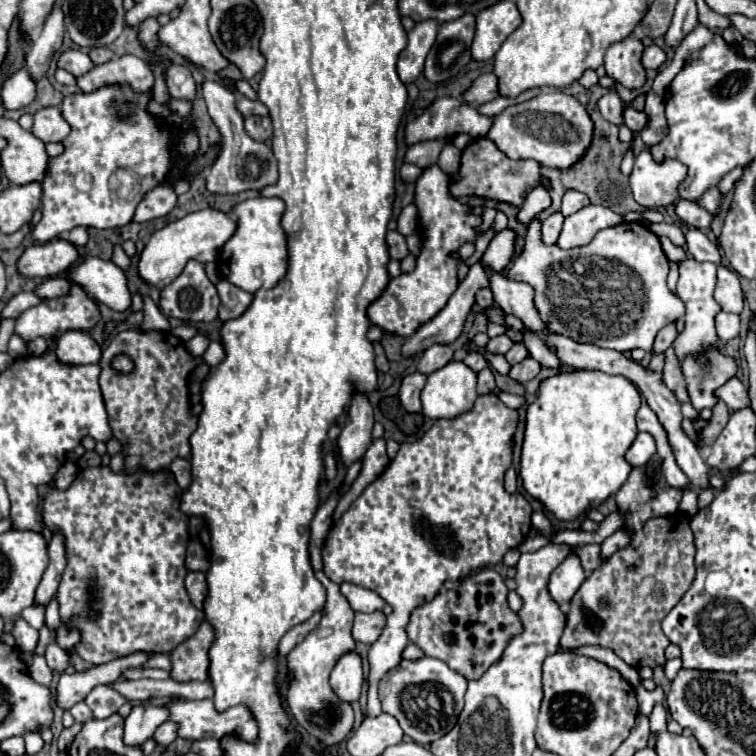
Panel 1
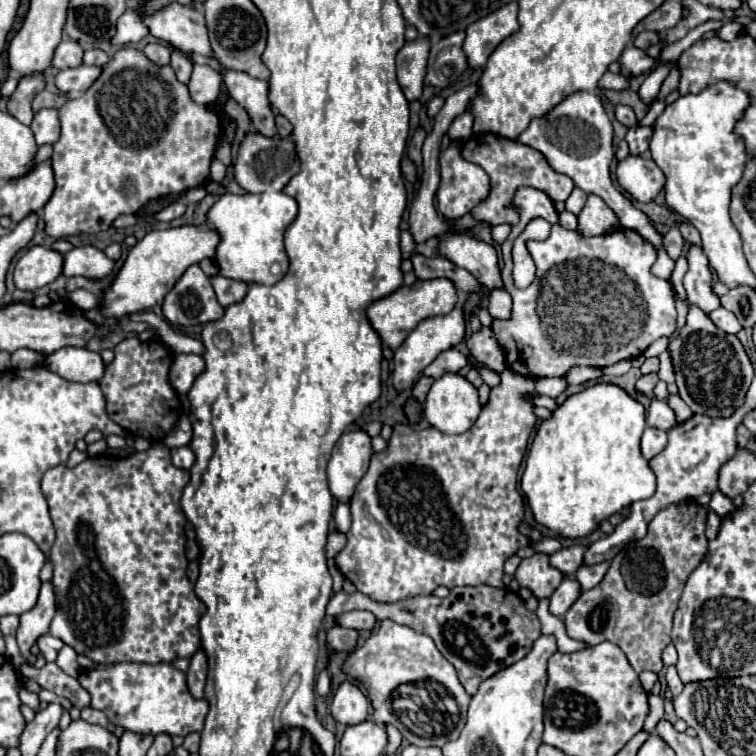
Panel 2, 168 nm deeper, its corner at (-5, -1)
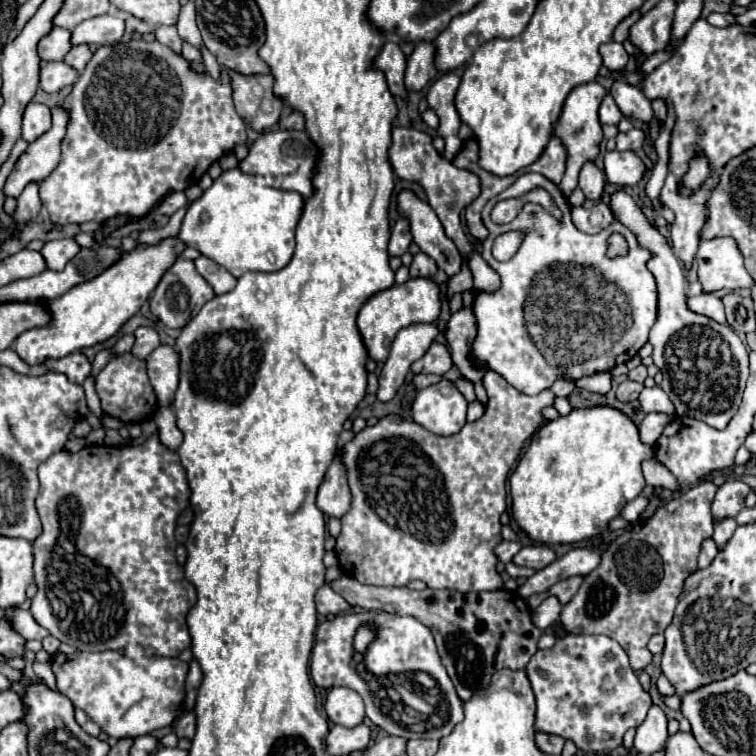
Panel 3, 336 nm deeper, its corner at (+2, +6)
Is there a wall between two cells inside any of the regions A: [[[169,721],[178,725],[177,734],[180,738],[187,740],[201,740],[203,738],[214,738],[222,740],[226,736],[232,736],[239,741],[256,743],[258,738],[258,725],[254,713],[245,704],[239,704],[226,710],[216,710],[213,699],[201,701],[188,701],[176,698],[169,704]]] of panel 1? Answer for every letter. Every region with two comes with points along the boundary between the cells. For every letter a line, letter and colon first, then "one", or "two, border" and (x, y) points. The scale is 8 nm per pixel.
A: one

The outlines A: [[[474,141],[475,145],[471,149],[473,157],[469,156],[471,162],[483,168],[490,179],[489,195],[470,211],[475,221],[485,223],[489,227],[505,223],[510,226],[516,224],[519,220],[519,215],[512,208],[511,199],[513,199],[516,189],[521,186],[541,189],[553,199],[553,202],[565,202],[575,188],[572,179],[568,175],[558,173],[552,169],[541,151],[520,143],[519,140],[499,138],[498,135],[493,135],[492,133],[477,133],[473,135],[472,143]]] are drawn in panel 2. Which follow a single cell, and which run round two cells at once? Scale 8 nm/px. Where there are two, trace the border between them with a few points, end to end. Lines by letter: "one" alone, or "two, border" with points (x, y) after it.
A: one

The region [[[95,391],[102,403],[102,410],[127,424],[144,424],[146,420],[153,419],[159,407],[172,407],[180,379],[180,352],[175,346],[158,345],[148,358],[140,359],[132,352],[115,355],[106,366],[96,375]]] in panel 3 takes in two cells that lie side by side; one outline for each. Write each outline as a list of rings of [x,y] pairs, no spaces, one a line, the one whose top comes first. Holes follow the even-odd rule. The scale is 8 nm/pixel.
[[[161,344],[145,361],[159,407],[172,407],[180,379],[180,352],[175,346]]]
[[[132,352],[115,355],[96,375],[95,391],[102,403],[102,410],[127,424],[144,424],[153,419],[159,409],[158,399],[151,386],[145,359],[137,358]]]

